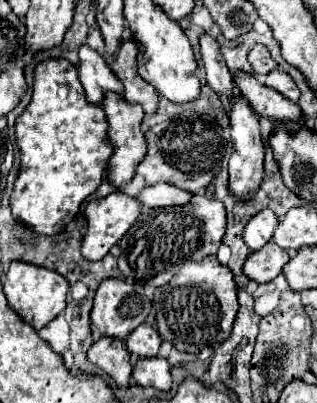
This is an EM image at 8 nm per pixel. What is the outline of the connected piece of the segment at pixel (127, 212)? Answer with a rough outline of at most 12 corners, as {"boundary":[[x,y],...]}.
{"boundary":[[119,190],[85,208],[83,258],[101,260],[141,204]]}

